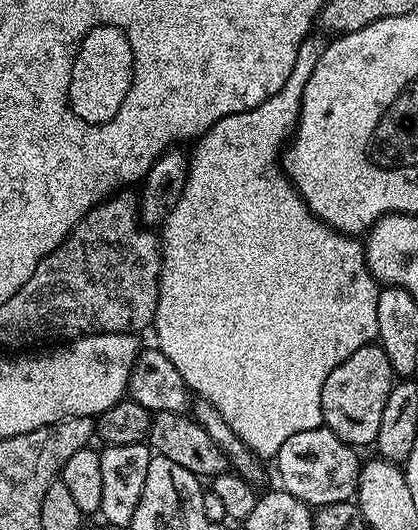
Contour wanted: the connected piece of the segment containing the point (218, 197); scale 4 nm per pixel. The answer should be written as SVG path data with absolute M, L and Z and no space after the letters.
M316 35L306 37L299 47L295 67L291 67L291 75L287 75L287 83L283 83L278 93L271 95L251 111L219 119L219 123L215 123L205 132L204 137L196 142L197 150L189 157L189 174L185 180L183 195L179 195L179 203L175 203L169 210L159 229L161 282L159 303L152 323L152 328L157 329L156 344L161 352L167 355L167 359L171 359L175 367L179 367L179 375L183 375L190 390L198 398L209 401L216 411L219 411L219 415L223 415L227 427L231 427L231 431L235 431L235 435L239 435L239 439L247 443L249 450L261 459L276 458L279 447L283 447L283 443L287 443L291 435L299 435L299 431L322 428L321 396L323 383L327 383L327 375L331 375L331 371L335 371L335 367L339 367L343 359L355 355L359 347L377 341L379 282L373 278L367 267L362 242L332 229L320 217L315 216L289 180L286 170L279 164L279 150L290 140L293 130L299 124L303 91L307 87L307 79L311 79L315 71L315 63L319 63L322 48L323 41Z

